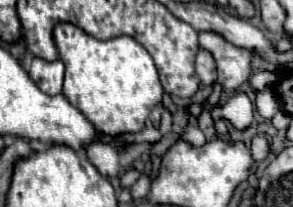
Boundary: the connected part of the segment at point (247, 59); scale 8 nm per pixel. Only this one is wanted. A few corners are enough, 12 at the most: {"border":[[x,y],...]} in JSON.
{"border":[[199,32],[199,46],[217,62],[223,92],[251,76],[253,52]]}

